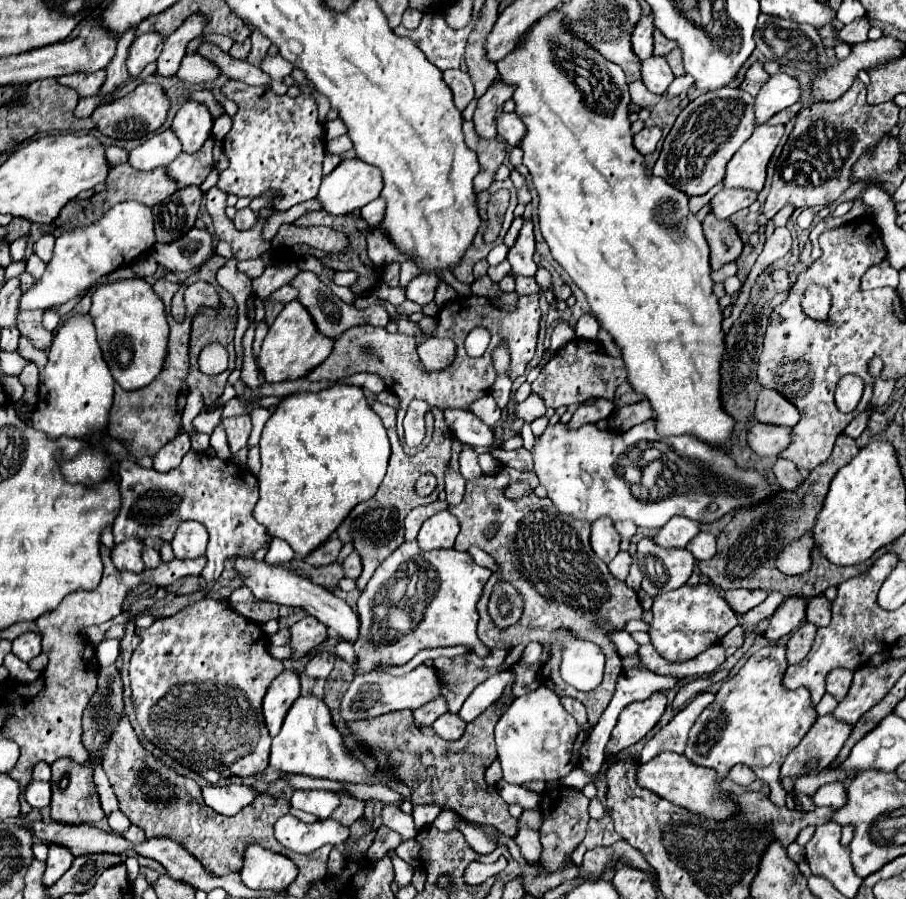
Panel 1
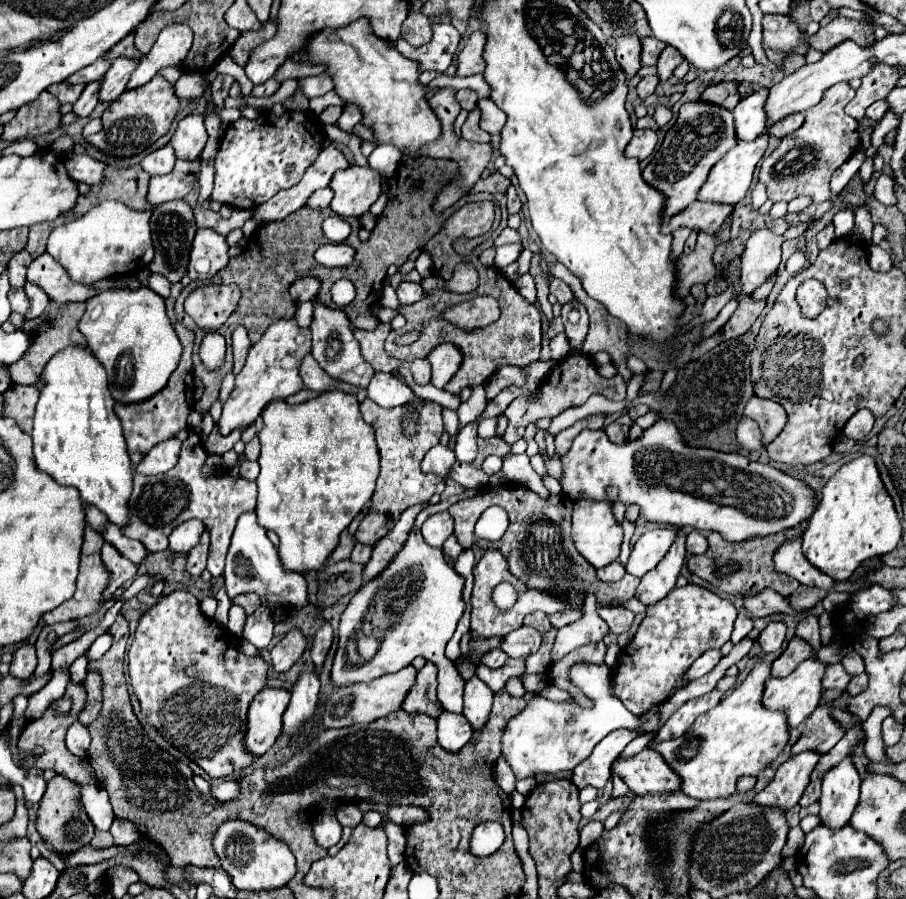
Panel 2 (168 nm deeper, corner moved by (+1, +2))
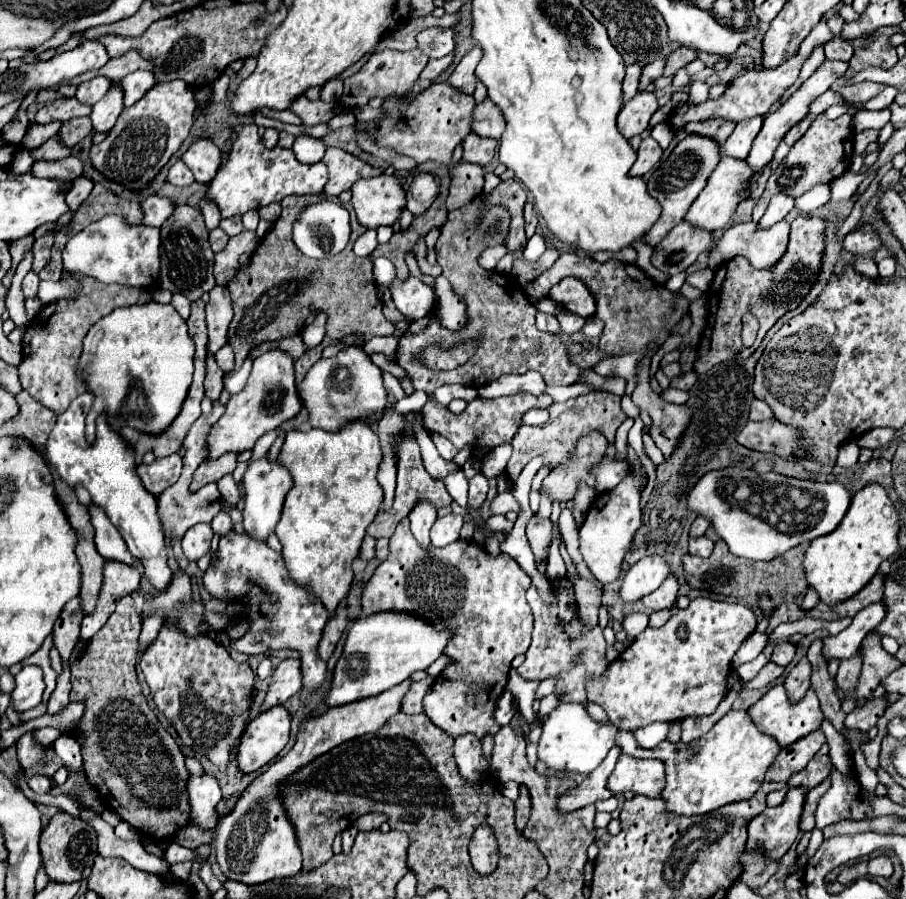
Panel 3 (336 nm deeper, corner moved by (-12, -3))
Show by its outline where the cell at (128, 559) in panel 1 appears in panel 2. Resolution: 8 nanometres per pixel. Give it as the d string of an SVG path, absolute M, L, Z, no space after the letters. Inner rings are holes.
M103 544L101 560L109 572L109 584L107 584L107 592L103 594L103 600L111 600L119 586L123 586L127 580L133 580L137 576L137 564L123 558L115 548L111 548L111 544Z

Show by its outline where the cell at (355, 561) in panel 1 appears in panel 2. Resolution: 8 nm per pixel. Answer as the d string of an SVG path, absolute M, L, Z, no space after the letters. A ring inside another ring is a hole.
M357 542L355 548L353 548L353 552L351 552L351 560L359 562L359 564L367 564L369 558L371 558L371 548L367 544Z

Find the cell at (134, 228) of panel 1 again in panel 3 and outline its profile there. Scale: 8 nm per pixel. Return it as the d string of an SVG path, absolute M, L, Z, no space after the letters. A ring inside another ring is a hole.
M106 215L76 233L62 251L64 269L94 277L100 283L152 287L160 271L160 229L130 225L122 215Z

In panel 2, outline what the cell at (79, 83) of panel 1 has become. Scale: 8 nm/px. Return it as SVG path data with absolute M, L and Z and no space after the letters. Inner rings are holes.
M59 82L59 84L53 84L51 88L47 88L61 104L75 104L83 92L83 84L67 84L67 82Z

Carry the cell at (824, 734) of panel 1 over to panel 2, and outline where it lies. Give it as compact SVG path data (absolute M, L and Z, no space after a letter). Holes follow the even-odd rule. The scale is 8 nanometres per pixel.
M803 752L783 762L777 768L777 774L771 780L771 784L753 798L753 804L777 806L777 808L783 808L783 812L793 808L799 802L803 790L807 788L809 776L817 760L819 760L819 754Z

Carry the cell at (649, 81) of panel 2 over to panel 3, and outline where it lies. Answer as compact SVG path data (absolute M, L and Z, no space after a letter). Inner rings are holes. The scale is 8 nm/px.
M642 91L632 101L628 101L618 117L618 125L624 137L632 139L634 135L642 133L656 111L658 111L658 101L654 91Z

